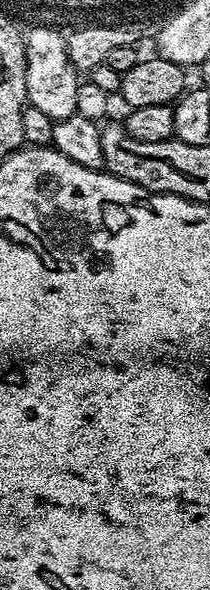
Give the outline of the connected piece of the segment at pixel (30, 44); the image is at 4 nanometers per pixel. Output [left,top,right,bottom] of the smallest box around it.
[25,29,80,122]

